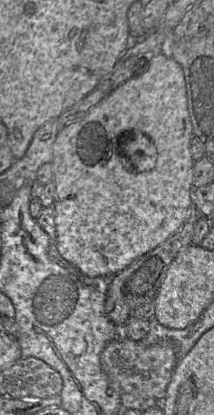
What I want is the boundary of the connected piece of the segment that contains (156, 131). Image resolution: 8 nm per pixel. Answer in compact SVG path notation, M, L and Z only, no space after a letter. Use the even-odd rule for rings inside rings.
M160 52L152 56L137 74L119 85L94 106L82 119L61 128L52 146L51 165L55 183L54 219L56 246L59 254L88 277L113 277L132 262L147 254L174 234L188 219L193 208L192 192L194 159L191 139L194 136L189 116L186 83L181 65L173 57Z

